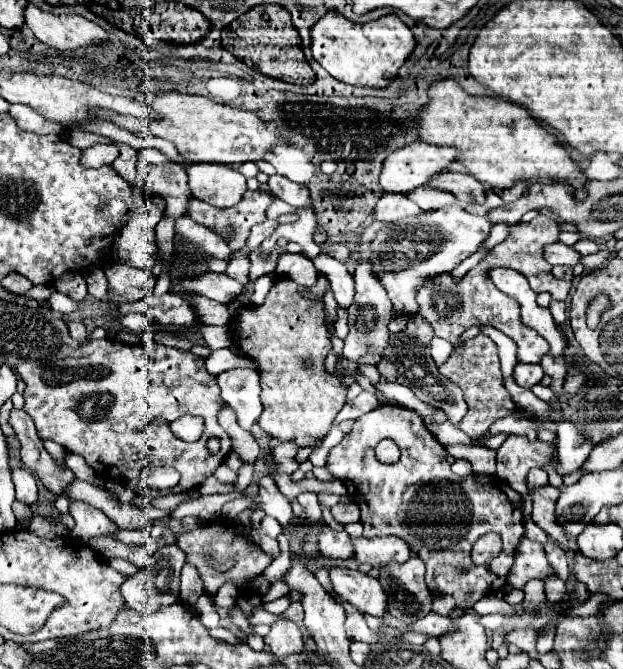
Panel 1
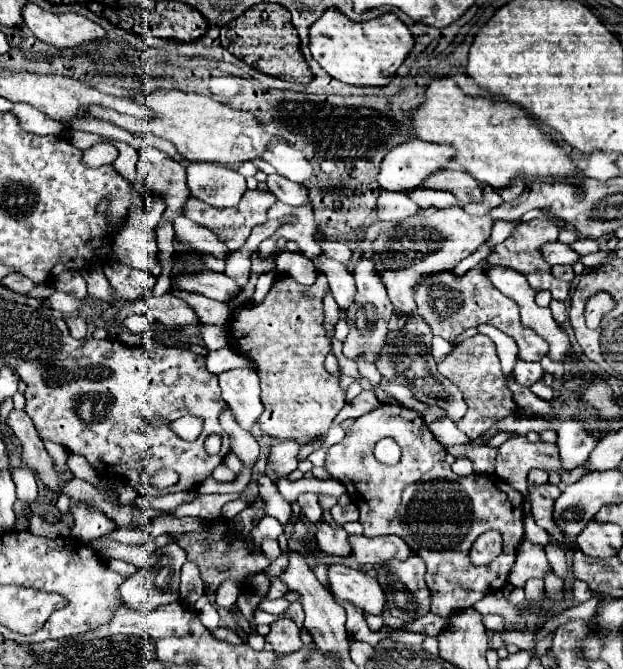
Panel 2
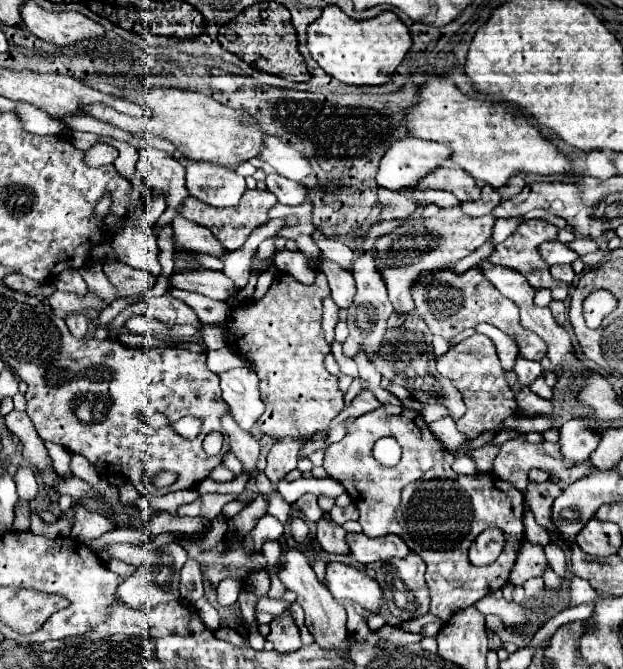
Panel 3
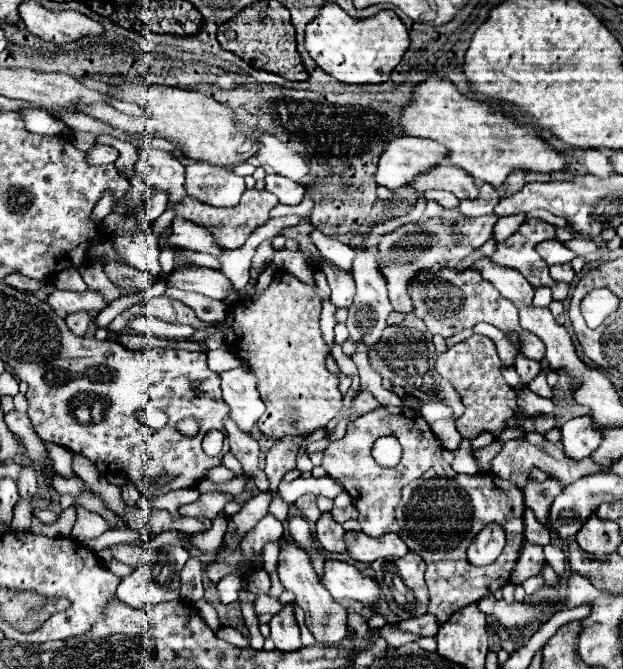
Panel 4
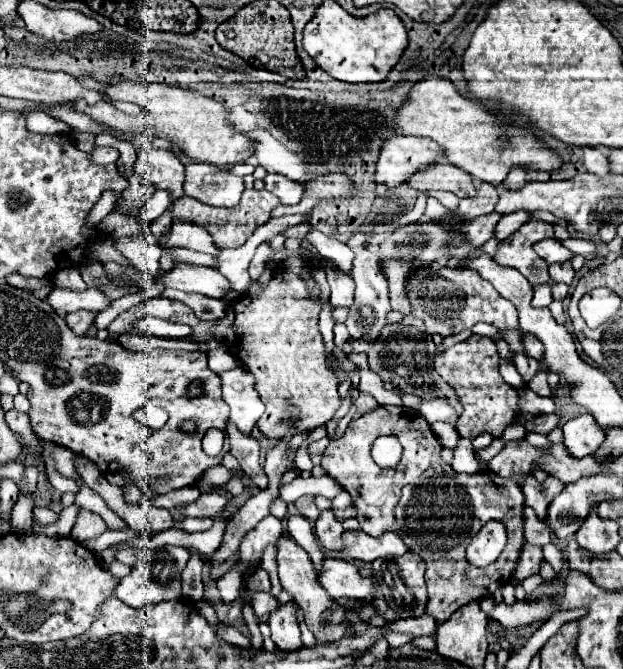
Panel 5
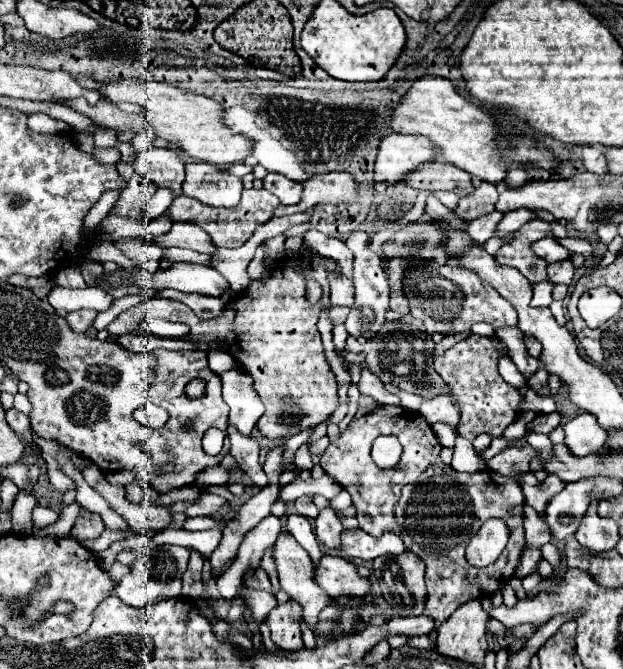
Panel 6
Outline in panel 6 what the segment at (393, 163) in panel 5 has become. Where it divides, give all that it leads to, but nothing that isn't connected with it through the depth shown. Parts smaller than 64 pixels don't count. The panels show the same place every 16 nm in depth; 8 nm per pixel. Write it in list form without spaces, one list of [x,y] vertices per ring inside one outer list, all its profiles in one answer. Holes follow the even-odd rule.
[[[392,134],[382,138],[374,170],[376,182],[398,184],[426,162],[436,162],[438,148],[424,136]]]

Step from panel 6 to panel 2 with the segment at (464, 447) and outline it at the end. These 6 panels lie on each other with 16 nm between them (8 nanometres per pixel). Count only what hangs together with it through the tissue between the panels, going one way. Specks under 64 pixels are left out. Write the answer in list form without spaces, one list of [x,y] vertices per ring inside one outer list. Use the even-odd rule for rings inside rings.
[[[456,458],[456,462],[452,464],[452,470],[454,470],[458,476],[470,476],[470,474],[474,474],[472,462],[470,462],[468,458]]]

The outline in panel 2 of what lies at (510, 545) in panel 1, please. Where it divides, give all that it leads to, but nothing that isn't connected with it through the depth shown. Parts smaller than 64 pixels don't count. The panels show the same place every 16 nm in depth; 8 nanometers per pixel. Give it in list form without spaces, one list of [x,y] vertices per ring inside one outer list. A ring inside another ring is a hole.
[[[382,404],[382,406],[378,406],[376,410],[372,410],[372,412],[364,414],[364,416],[360,416],[360,418],[356,418],[354,426],[352,426],[350,432],[344,436],[344,440],[328,450],[328,456],[326,456],[326,464],[324,464],[324,468],[326,468],[334,478],[338,478],[338,480],[346,486],[346,490],[348,490],[352,502],[360,508],[360,524],[364,526],[364,536],[374,538],[374,536],[396,534],[396,536],[400,536],[400,538],[410,546],[412,552],[416,552],[416,554],[426,562],[426,584],[428,584],[430,594],[432,594],[432,612],[436,612],[438,616],[450,616],[454,610],[458,610],[458,608],[462,608],[462,610],[464,610],[464,608],[470,608],[474,602],[478,602],[478,600],[484,598],[486,594],[496,592],[496,590],[502,590],[502,588],[506,586],[506,582],[508,582],[508,580],[506,580],[506,578],[508,578],[508,572],[510,572],[510,568],[512,568],[512,564],[514,564],[514,558],[516,558],[516,552],[512,552],[512,550],[518,548],[516,544],[520,544],[520,540],[522,540],[522,536],[524,536],[524,524],[522,524],[524,514],[518,512],[516,508],[512,508],[512,504],[508,504],[508,492],[504,492],[504,488],[512,488],[508,482],[498,480],[496,476],[478,476],[478,474],[472,474],[472,476],[468,476],[468,478],[460,478],[460,480],[458,480],[458,476],[450,470],[450,464],[446,462],[446,448],[444,448],[444,446],[442,446],[432,434],[428,434],[428,432],[430,432],[430,430],[426,428],[426,424],[424,424],[424,420],[422,420],[422,416],[420,416],[418,412],[408,410],[408,408],[404,408],[404,406]],[[414,434],[428,434],[428,440],[414,440]],[[384,436],[394,438],[394,440],[398,442],[400,450],[402,450],[402,458],[400,458],[400,462],[394,464],[394,466],[382,466],[382,464],[376,462],[376,458],[374,458],[374,446],[376,446],[376,442],[378,442],[380,438],[384,438]],[[422,482],[448,482],[448,484],[438,484],[440,490],[418,490],[418,488],[422,488]],[[486,530],[498,530],[498,532],[502,534],[502,538],[504,538],[504,548],[502,548],[502,554],[500,554],[498,558],[492,560],[492,564],[486,564],[486,566],[474,566],[474,564],[470,562],[470,548],[472,548],[472,544],[476,542],[476,538],[478,538],[482,532],[486,532]]]

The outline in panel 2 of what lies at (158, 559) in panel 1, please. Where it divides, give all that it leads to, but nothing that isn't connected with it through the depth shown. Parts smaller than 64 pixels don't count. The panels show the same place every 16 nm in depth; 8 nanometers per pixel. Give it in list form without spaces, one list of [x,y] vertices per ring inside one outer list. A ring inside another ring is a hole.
[[[166,544],[156,550],[152,558],[152,568],[140,568],[134,576],[126,578],[120,586],[120,594],[124,598],[124,604],[134,610],[142,610],[144,614],[156,610],[158,606],[172,604],[180,598],[178,586],[180,586],[180,568],[186,562],[186,554],[178,544]]]

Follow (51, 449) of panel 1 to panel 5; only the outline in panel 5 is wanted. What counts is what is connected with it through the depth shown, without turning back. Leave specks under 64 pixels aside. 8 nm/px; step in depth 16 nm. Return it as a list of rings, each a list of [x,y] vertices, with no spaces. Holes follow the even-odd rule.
[[[54,446],[54,448],[52,448],[52,458],[54,458],[54,462],[56,462],[56,470],[58,470],[58,472],[62,472],[62,474],[68,476],[68,478],[76,478],[80,484],[84,484],[82,478],[76,474],[76,470],[74,470],[74,466],[72,466],[74,454],[68,452],[68,448]]]

